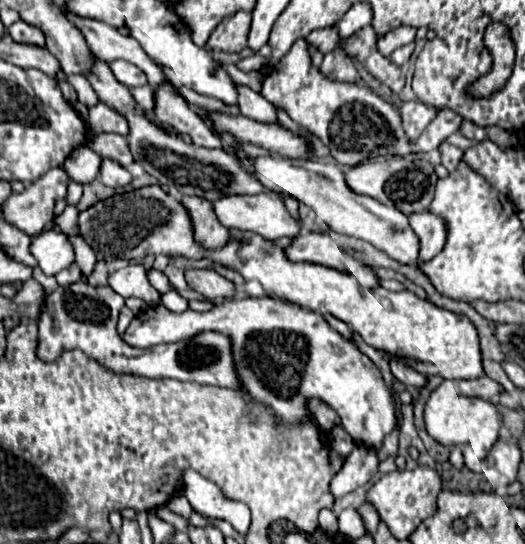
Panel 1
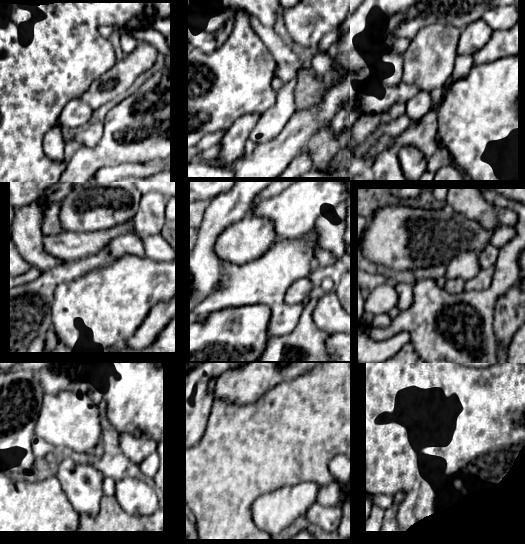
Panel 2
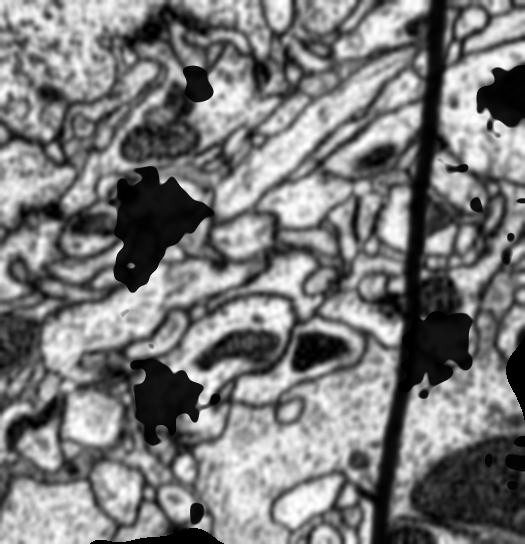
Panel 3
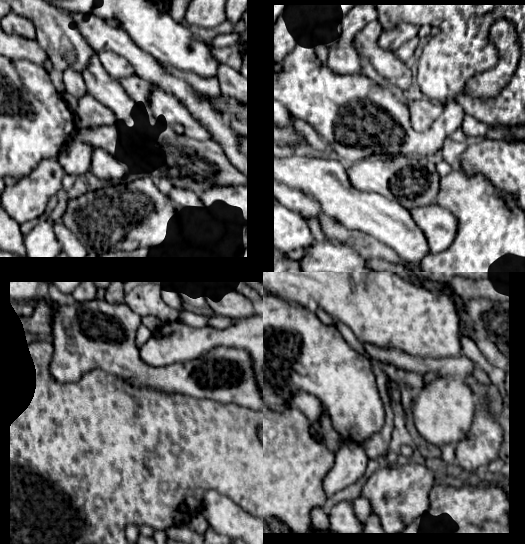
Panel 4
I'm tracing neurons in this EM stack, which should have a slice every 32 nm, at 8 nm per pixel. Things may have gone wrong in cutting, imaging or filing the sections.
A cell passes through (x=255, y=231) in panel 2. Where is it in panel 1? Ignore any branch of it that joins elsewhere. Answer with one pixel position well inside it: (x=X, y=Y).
(x=323, y=248)

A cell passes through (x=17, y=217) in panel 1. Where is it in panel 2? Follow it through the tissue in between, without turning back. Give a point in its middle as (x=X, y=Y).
(x=466, y=199)

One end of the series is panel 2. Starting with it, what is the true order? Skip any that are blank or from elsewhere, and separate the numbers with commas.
2, 3, 4, 1

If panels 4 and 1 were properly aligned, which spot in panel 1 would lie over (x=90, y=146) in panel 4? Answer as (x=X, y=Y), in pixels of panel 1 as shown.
(x=100, y=153)

